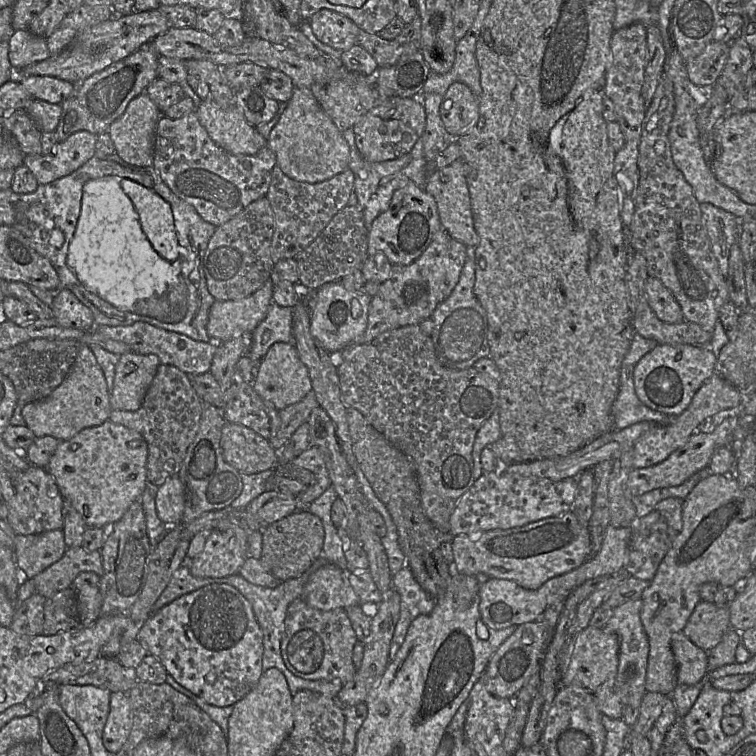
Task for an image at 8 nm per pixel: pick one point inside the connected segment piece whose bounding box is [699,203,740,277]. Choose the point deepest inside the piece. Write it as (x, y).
(722, 228)

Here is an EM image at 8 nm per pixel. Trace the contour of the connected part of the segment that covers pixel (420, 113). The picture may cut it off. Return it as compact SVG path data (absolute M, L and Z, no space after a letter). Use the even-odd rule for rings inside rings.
M389 97L379 99L366 115L353 126L356 147L368 162L383 162L408 154L426 127L426 111L417 98Z

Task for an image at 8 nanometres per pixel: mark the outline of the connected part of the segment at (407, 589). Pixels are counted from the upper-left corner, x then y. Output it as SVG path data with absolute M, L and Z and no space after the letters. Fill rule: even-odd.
M407 565L392 575L392 589L397 591L400 595L400 614L389 648L390 661L395 657L396 653L401 647L412 621L420 615L430 614L435 605L435 600L432 599L429 594L422 589Z

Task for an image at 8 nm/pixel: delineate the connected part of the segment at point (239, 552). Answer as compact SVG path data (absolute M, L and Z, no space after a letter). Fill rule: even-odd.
M213 529L201 553L189 560L189 568L191 574L195 577L219 580L239 573L247 557L248 538L237 538L233 534Z

